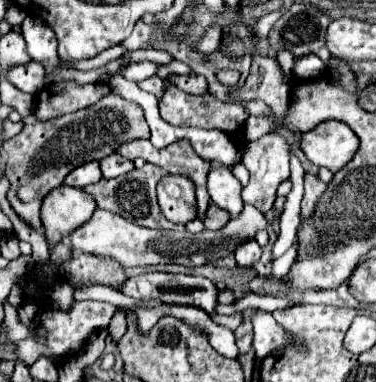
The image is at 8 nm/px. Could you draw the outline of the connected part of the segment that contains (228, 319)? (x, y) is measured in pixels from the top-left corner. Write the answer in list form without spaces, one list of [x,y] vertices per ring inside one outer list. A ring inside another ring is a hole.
[[[241,312],[235,313],[230,316],[212,314],[212,320],[214,320],[214,322],[216,322],[217,324],[226,326],[232,331],[235,331],[238,328],[238,326],[242,322],[242,319],[243,319],[243,316]]]

